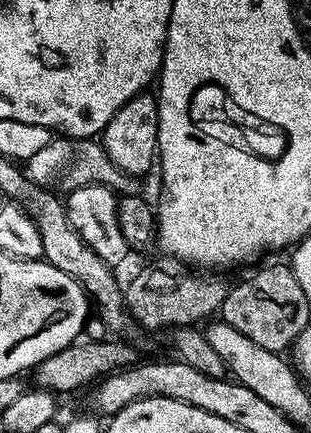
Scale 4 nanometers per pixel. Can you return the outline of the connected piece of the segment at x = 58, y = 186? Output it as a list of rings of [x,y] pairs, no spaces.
[[[56,136],[26,162],[25,174],[44,190],[67,194],[80,187],[101,185],[110,187],[117,195],[140,195],[144,192],[139,175],[122,172],[105,154],[103,145],[95,139],[73,139]]]

